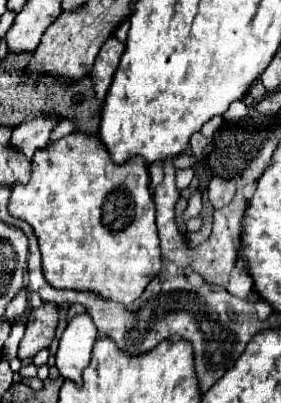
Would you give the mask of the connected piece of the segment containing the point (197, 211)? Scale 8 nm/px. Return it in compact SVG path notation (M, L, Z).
M197 187L191 198L188 200L188 206L183 213L184 219L196 217L201 214L203 208L201 189Z

